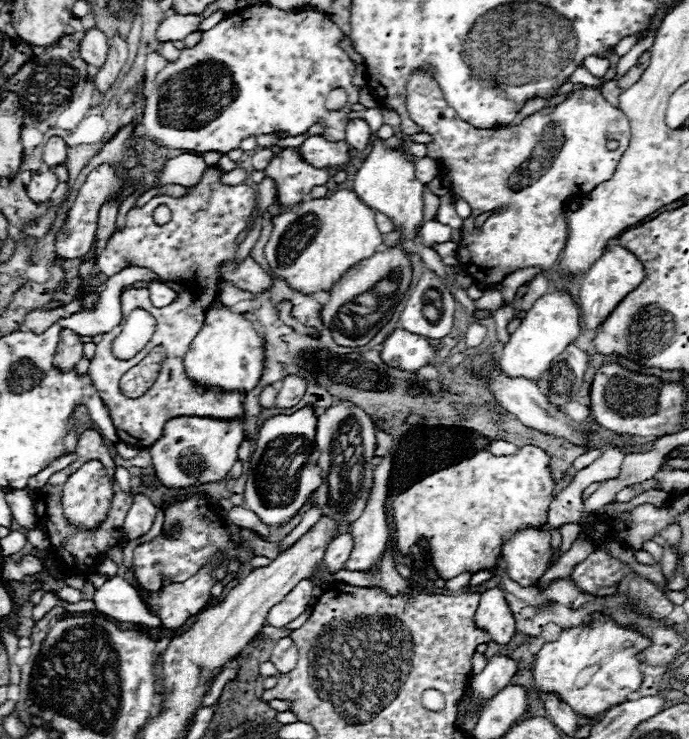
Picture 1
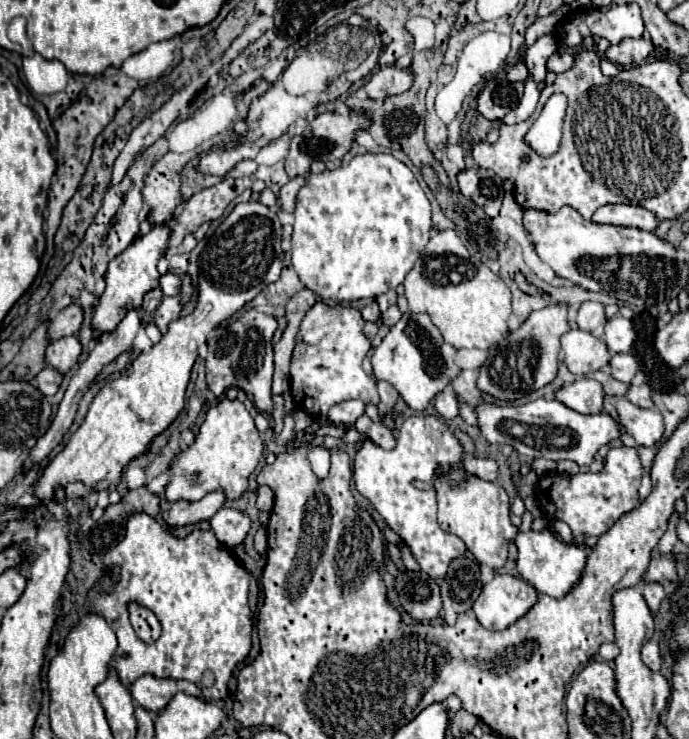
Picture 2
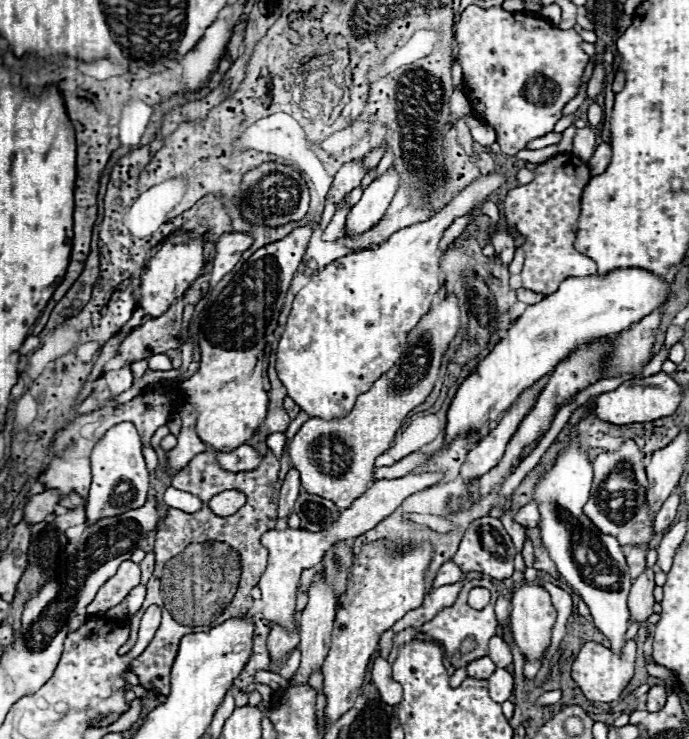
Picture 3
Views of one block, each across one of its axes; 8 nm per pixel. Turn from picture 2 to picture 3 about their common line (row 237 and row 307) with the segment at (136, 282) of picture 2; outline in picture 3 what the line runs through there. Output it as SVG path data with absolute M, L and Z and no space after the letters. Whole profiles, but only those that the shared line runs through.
M184 232L164 242L164 246L150 258L144 274L140 276L142 284L138 290L138 306L144 308L148 316L158 318L162 312L170 308L170 304L176 304L184 296L184 292L192 286L196 278L202 276L202 268L206 264L204 244L206 238L202 234Z

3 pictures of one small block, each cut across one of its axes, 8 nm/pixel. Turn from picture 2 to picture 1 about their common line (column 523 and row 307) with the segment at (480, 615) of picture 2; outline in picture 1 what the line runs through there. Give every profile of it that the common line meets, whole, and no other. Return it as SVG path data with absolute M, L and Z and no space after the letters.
M618 244L608 246L606 252L602 254L602 258L584 274L584 280L582 280L582 288L578 294L582 324L590 330L598 328L614 312L616 304L620 304L620 300L624 300L624 296L628 296L628 292L632 292L640 286L642 278L644 278L644 268L632 252L628 252L626 248L622 248Z

